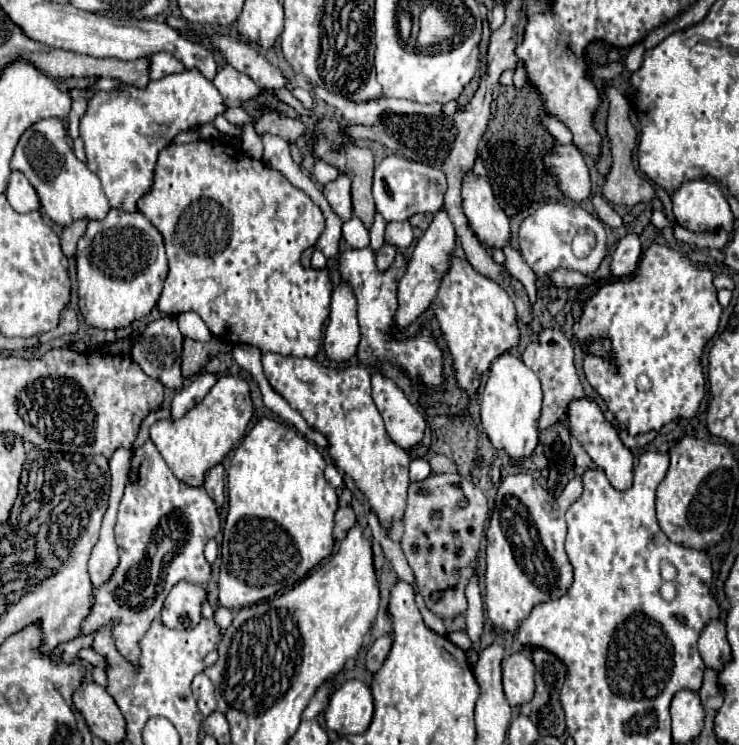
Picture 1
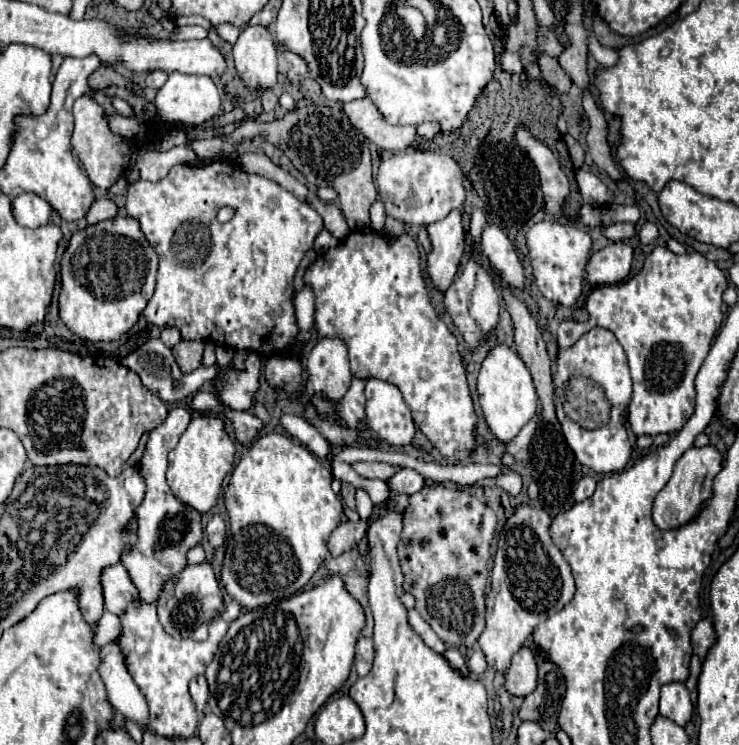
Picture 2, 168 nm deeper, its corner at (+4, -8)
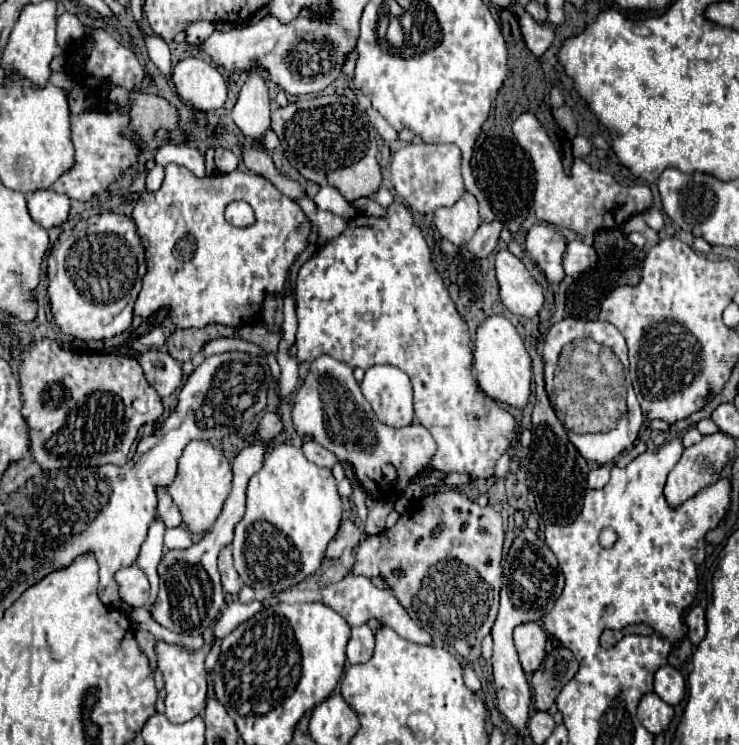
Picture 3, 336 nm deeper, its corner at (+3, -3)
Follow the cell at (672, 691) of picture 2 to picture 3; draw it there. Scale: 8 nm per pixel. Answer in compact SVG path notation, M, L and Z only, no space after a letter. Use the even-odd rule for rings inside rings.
M671 665L661 667L655 673L655 693L671 707L679 705L685 697L685 679L683 679L681 671L677 671Z

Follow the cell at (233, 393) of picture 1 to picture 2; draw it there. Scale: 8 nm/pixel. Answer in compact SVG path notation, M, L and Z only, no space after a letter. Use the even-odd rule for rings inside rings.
M198 416L190 422L186 432L180 436L178 446L168 456L166 480L172 494L200 514L208 514L218 500L222 482L232 470L236 446L234 440L224 432L224 422L214 416Z

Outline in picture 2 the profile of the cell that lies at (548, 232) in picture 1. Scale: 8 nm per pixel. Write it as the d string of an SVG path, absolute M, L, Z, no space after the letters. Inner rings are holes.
M542 220L528 230L526 238L528 238L530 262L534 268L534 282L544 294L544 298L558 302L562 306L572 306L582 292L584 266L590 256L590 244L592 244L590 236L584 230L578 230L576 226Z

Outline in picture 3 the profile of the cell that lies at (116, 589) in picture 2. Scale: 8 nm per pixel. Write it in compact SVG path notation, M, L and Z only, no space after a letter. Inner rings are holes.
M125 567L115 573L115 581L119 587L119 597L123 603L131 607L143 607L149 599L149 581L145 579L145 573L137 567Z

